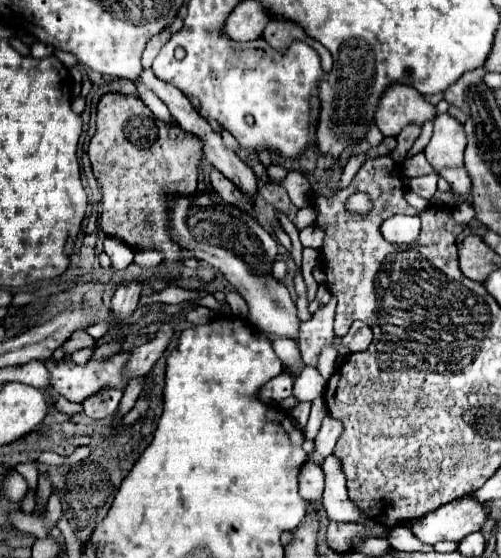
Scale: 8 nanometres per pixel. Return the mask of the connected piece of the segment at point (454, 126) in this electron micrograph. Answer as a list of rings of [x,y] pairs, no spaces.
[[[442,113],[434,119],[434,133],[424,149],[426,159],[434,167],[434,171],[442,171],[446,167],[464,167],[462,151],[466,149],[466,133],[462,131],[462,123],[452,115]]]

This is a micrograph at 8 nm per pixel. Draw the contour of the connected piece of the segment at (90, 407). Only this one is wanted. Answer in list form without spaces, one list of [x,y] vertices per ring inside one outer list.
[[[106,389],[98,395],[92,395],[90,399],[86,399],[84,405],[84,413],[92,419],[104,419],[104,417],[112,417],[118,409],[118,403],[122,399],[122,391],[120,389]]]

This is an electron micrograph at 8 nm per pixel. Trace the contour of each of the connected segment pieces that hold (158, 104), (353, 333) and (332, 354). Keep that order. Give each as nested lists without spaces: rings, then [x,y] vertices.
[[[138,83],[138,97],[152,109],[152,113],[154,113],[158,119],[162,119],[162,121],[172,121],[172,115],[170,115],[170,111],[168,111],[168,107],[166,107],[148,87],[142,87],[140,83]]]
[[[354,321],[350,331],[342,337],[342,343],[352,351],[364,351],[370,343],[372,343],[372,329],[368,325],[364,325],[362,321]]]
[[[324,347],[319,356],[318,371],[322,377],[328,381],[329,378],[334,374],[335,367],[334,363],[337,357],[337,351],[333,350],[332,347]]]

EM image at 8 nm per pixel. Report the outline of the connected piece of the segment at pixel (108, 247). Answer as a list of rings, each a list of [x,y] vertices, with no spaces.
[[[104,239],[104,253],[110,257],[112,269],[125,269],[133,262],[134,251],[118,239]]]

